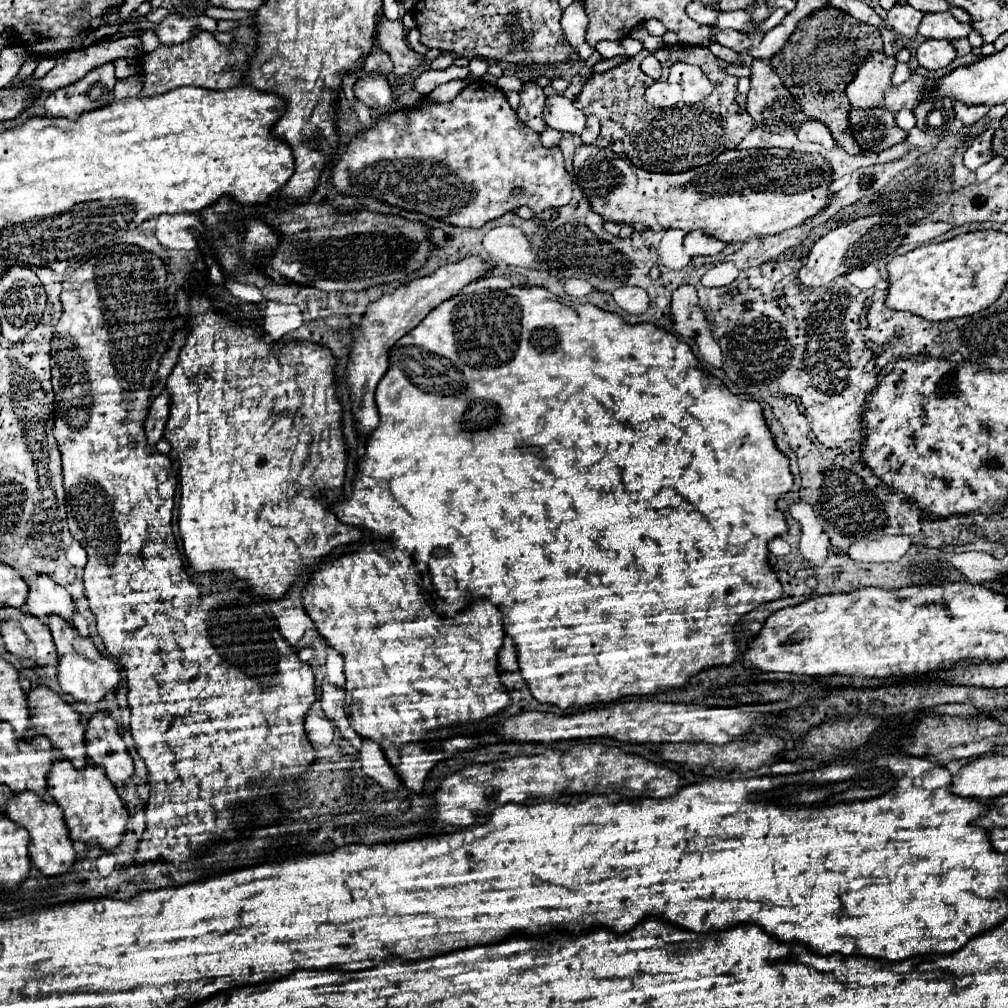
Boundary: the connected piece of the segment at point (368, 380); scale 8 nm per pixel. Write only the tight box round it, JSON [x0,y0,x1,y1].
[346,258,490,436]

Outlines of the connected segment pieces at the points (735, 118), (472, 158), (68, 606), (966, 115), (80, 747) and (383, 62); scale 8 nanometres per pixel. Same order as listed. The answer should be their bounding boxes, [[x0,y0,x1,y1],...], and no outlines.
[[574,56,754,172],[332,80,572,228],[26,576,76,624],[954,104,988,126],[28,686,88,768],[362,46,392,74]]

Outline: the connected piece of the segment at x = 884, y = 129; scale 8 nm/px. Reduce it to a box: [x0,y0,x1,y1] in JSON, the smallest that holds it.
[850,108,906,152]

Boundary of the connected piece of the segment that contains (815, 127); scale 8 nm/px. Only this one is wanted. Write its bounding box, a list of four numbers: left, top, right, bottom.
[798,120,836,150]

